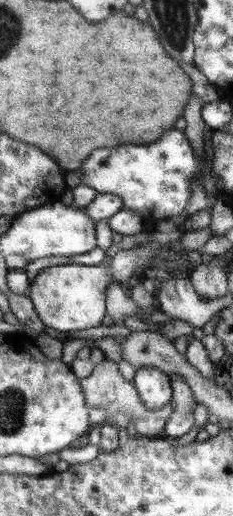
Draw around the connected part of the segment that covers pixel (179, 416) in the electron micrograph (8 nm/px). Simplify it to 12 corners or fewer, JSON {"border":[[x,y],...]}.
{"border":[[169,373],[173,415],[164,433],[176,439],[195,429],[191,388]]}

